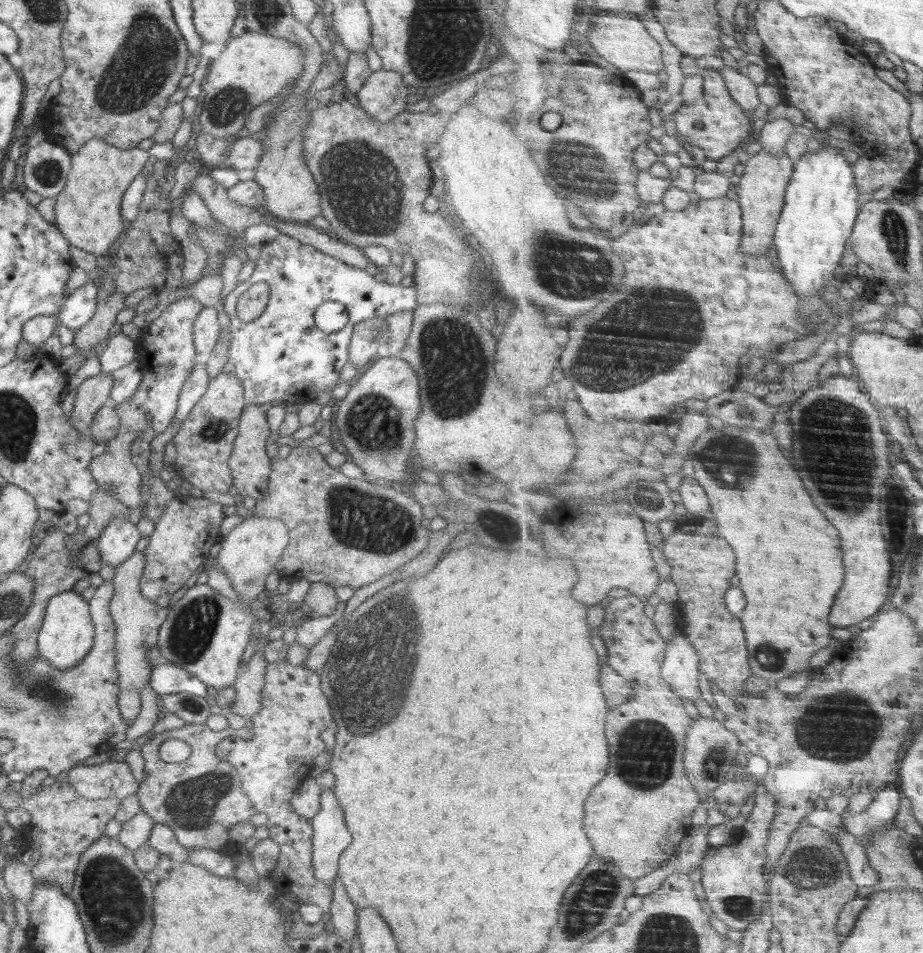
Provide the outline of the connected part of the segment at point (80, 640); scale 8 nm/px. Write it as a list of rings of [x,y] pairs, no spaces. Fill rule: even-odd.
[[[70,590],[50,598],[37,638],[40,655],[54,668],[60,670],[72,668],[90,652],[94,639],[95,628],[91,619],[89,604],[80,593]]]

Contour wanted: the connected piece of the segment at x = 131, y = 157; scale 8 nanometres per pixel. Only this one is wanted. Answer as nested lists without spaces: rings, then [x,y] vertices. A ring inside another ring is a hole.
[[[98,138],[88,140],[78,152],[71,155],[72,166],[64,190],[56,195],[54,222],[64,238],[67,238],[69,244],[89,252],[100,261],[109,255],[110,246],[120,236],[120,232],[126,229],[127,223],[121,213],[121,200],[124,191],[134,178],[141,174],[148,158],[150,158],[149,151],[144,151],[139,147],[122,150]]]

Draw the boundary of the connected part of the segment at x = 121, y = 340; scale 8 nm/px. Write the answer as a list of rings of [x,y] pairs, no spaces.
[[[123,333],[112,334],[98,354],[102,372],[110,374],[136,360],[138,356],[136,345],[136,342]]]

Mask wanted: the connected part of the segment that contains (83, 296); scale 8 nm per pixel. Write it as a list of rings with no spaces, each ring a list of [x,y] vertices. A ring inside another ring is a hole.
[[[92,279],[66,297],[64,306],[56,315],[58,325],[68,328],[73,334],[84,328],[96,311],[98,289],[96,281]]]

